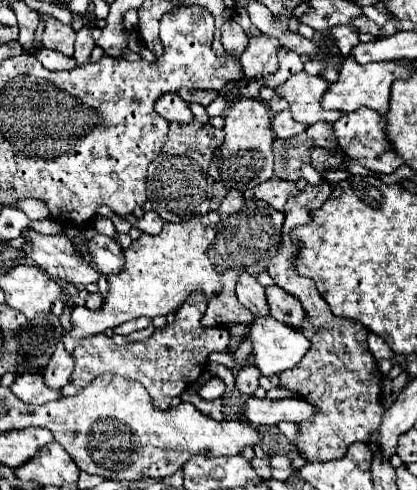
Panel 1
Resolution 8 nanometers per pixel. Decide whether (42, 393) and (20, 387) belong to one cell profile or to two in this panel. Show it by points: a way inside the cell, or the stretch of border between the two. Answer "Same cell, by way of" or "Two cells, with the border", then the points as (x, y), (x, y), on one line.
Same cell, by way of (31, 389)

